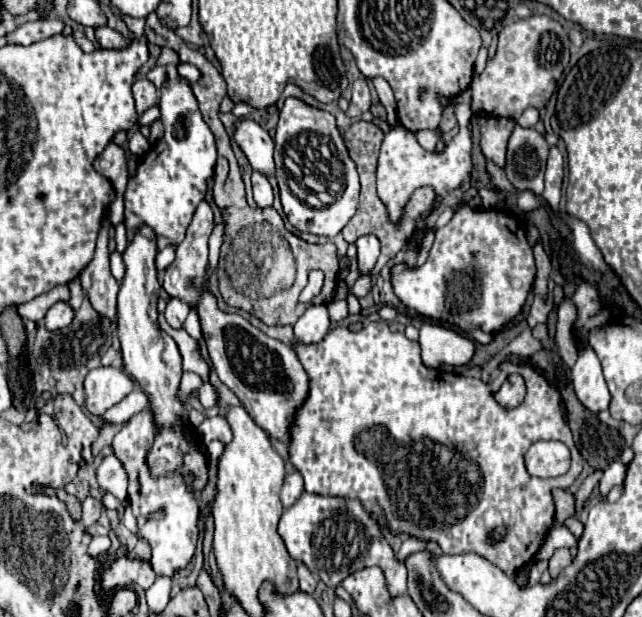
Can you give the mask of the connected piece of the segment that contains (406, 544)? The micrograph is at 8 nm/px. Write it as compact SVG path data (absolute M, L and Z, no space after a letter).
M404 536L402 538L402 546L400 546L400 550L398 550L398 560L404 560L408 554L412 554L412 552L418 552L418 550L424 550L426 548L426 540L418 540L418 536Z

